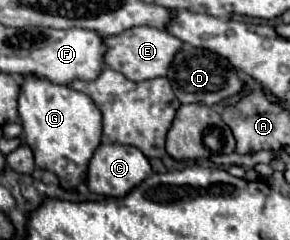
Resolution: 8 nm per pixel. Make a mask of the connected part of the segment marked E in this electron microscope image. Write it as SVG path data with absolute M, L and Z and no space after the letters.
M151 26L129 28L127 32L123 32L119 36L105 38L105 42L109 46L109 52L105 54L107 66L121 72L129 80L151 80L151 78L167 76L171 60L175 60L175 56L179 54L179 48L183 46L183 42L179 38L167 34L165 30L151 28Z

